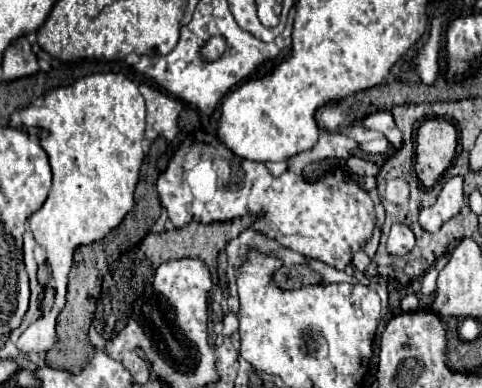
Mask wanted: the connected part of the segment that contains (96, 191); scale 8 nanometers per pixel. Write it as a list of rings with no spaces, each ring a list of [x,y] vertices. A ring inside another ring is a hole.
[[[97,72],[83,76],[81,80],[73,82],[73,86],[57,87],[43,98],[41,106],[29,106],[21,110],[21,122],[23,126],[43,128],[49,132],[47,138],[41,140],[43,150],[49,156],[49,164],[53,168],[53,186],[45,200],[45,204],[29,219],[30,230],[36,241],[34,257],[37,262],[38,282],[46,287],[51,276],[55,280],[55,304],[51,312],[43,318],[39,318],[35,324],[31,324],[17,340],[17,348],[23,354],[29,352],[47,352],[56,342],[57,314],[65,306],[65,294],[67,294],[67,274],[73,264],[73,252],[79,246],[91,244],[101,240],[105,234],[109,234],[133,208],[133,190],[139,180],[139,168],[143,162],[143,132],[145,132],[145,100],[139,94],[137,86],[125,78],[125,74],[113,74],[113,72]]]

